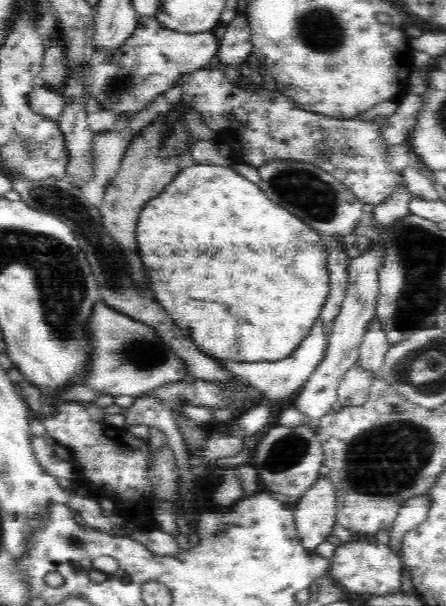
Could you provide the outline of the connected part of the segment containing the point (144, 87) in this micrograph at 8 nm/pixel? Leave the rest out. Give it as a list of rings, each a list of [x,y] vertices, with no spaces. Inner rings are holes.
[[[140,16],[132,36],[112,54],[94,50],[88,63],[90,84],[87,93],[105,111],[116,115],[139,113],[161,95],[175,87],[181,77],[208,65],[219,49],[219,41],[213,31],[187,34],[161,26],[157,16]]]

